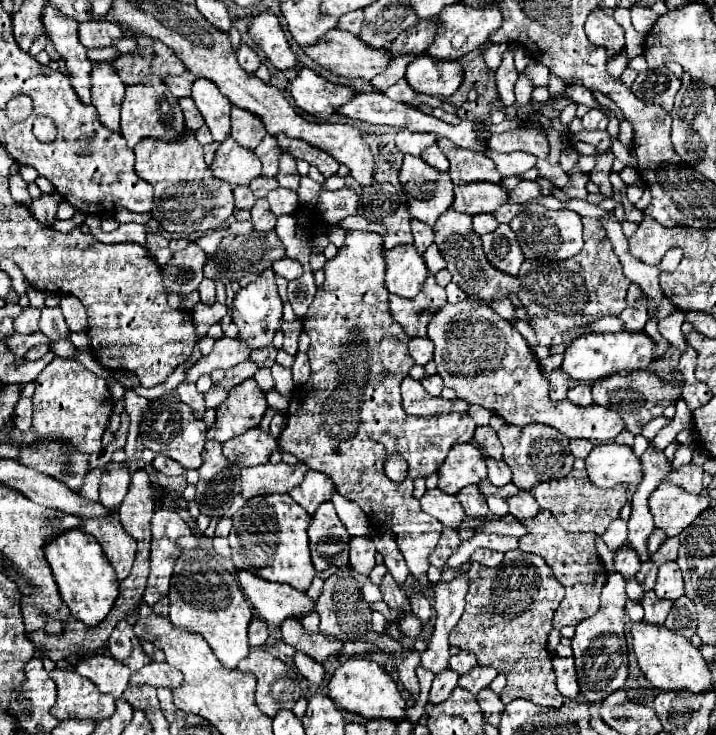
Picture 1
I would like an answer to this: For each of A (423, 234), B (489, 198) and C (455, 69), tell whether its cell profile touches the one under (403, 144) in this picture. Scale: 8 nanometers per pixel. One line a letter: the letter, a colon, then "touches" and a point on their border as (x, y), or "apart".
A: apart
B: apart
C: apart

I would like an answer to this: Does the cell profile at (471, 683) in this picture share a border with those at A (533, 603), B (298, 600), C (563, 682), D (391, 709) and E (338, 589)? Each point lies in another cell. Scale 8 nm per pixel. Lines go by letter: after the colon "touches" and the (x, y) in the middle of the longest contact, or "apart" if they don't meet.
A: touches (488, 666)
B: apart
C: apart
D: apart
E: apart

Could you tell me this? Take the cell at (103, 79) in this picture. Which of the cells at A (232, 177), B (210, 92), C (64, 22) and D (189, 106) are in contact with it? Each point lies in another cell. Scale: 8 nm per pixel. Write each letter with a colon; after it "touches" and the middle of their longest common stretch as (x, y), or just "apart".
A: apart
B: apart
C: touches (91, 84)
D: apart

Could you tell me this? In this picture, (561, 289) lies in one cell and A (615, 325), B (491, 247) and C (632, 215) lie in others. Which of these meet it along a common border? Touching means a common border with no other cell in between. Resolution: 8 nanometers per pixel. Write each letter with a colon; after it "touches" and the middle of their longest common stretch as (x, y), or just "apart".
A: touches (603, 316)
B: touches (520, 267)
C: apart

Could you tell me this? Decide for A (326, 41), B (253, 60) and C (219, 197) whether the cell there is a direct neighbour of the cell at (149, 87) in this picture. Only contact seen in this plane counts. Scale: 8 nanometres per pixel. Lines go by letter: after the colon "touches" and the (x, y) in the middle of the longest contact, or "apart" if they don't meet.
A: apart
B: apart
C: touches (160, 140)

